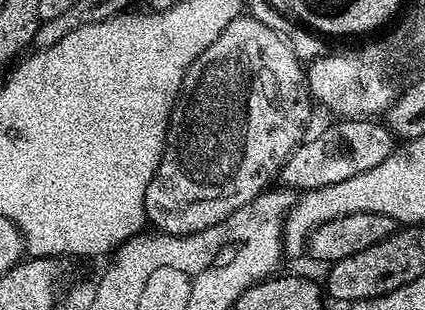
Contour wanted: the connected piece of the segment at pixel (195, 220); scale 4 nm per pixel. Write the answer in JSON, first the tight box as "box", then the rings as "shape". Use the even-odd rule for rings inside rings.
{"box":[145,16,313,235],"shape":[[[240,16],[237,20],[233,20],[233,24],[229,24],[229,28],[225,28],[225,32],[221,32],[221,36],[217,36],[217,40],[213,40],[213,44],[209,44],[209,48],[205,48],[205,52],[201,52],[201,56],[197,56],[195,63],[187,70],[181,97],[175,103],[175,109],[171,111],[171,122],[167,126],[167,139],[163,145],[163,155],[159,161],[159,167],[145,191],[146,221],[151,226],[155,225],[152,227],[160,234],[186,235],[201,232],[202,229],[225,220],[233,212],[245,208],[245,204],[249,204],[249,200],[253,200],[258,194],[268,189],[274,183],[271,182],[274,178],[276,181],[280,177],[288,156],[299,146],[300,142],[304,141],[305,135],[308,133],[308,131],[306,132],[307,125],[311,122],[311,106],[313,107],[313,99],[307,92],[304,67],[299,58],[293,56],[289,44],[285,44],[285,40],[281,40],[281,36],[277,36],[277,32],[273,32],[273,28],[265,28],[265,24],[261,24],[261,20],[253,20],[250,16]]]}

